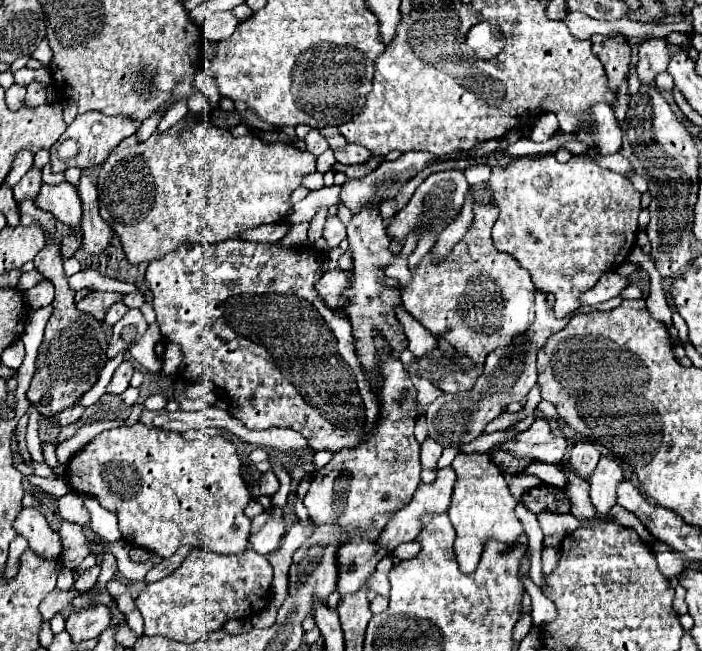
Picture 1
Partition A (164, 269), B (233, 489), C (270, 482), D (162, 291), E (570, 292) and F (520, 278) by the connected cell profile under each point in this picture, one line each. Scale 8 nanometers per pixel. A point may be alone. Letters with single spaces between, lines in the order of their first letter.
A D
B
C
E
F

